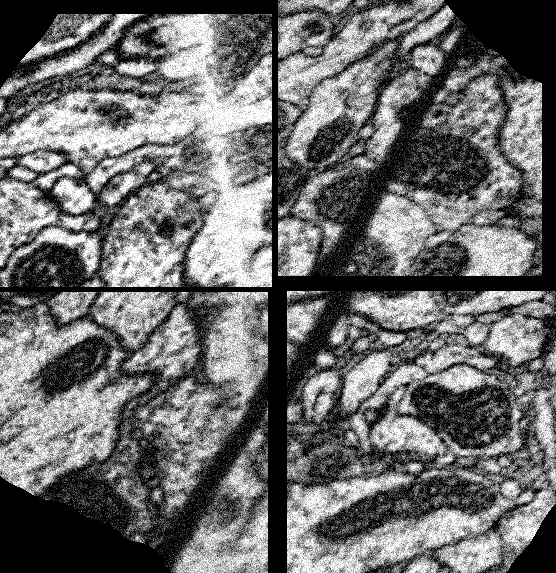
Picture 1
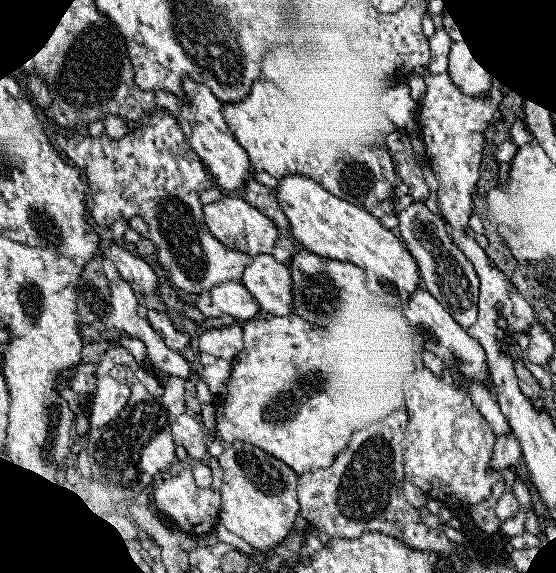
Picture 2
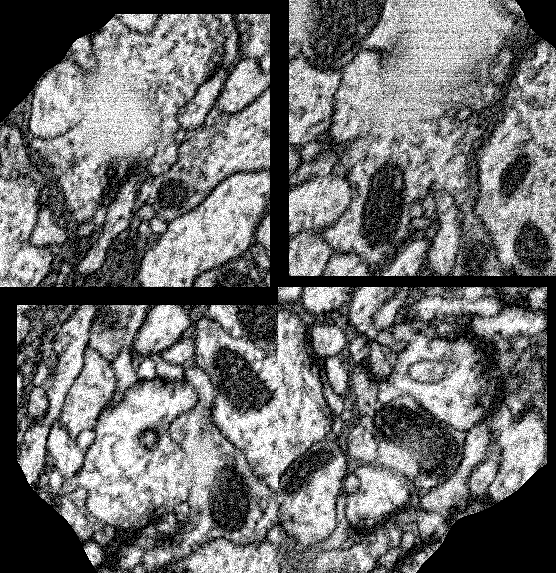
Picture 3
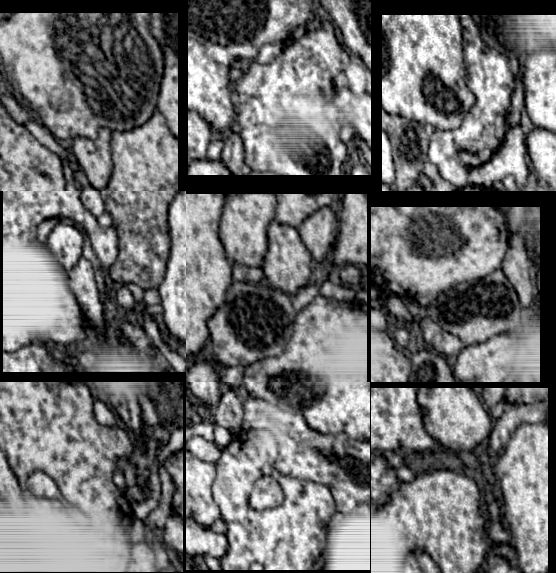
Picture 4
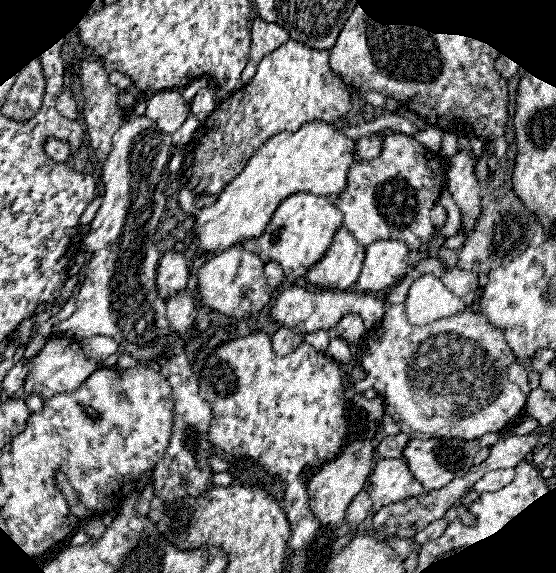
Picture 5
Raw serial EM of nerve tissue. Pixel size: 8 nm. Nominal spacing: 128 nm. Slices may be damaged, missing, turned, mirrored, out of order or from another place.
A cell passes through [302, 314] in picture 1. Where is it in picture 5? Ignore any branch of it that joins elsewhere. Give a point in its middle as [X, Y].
[340, 267]

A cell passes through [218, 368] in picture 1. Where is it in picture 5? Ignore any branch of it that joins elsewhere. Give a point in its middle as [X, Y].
[298, 237]

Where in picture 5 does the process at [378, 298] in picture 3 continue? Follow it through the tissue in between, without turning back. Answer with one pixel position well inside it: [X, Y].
[305, 312]

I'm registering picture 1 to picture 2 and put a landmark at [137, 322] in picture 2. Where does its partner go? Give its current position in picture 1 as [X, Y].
[326, 424]

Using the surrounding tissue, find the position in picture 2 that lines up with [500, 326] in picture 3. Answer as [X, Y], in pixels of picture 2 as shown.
[53, 338]

